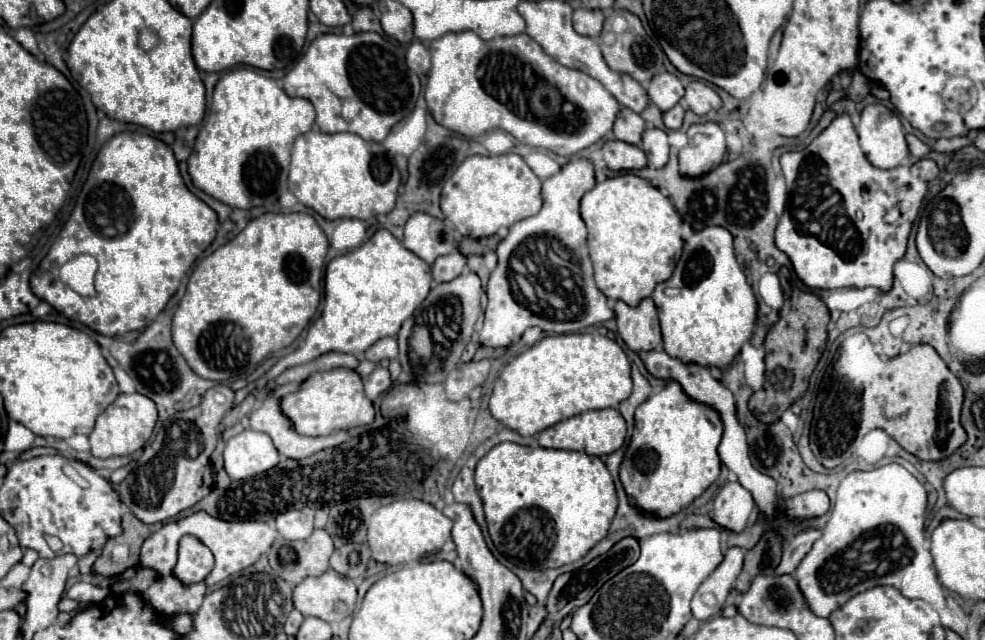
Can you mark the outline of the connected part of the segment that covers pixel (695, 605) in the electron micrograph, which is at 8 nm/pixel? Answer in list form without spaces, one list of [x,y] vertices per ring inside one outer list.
[[[741,547],[727,549],[723,563],[711,573],[711,577],[707,577],[707,581],[703,581],[703,585],[697,589],[691,601],[691,611],[695,619],[707,621],[721,613],[735,579],[743,569],[743,557],[745,551]]]

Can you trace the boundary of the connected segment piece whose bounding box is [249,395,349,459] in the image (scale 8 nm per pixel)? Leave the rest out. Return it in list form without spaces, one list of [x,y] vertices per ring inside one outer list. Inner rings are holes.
[[[273,395],[265,397],[259,403],[259,407],[253,409],[249,423],[251,423],[251,429],[267,433],[273,439],[277,451],[291,459],[303,459],[303,457],[309,457],[311,453],[317,453],[319,449],[341,445],[349,437],[347,431],[337,431],[327,437],[307,437],[307,435],[295,433],[295,429],[291,429],[291,421],[283,417],[279,409],[279,401]]]

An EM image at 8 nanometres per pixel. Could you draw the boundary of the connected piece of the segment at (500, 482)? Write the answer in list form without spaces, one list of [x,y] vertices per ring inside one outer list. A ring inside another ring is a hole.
[[[495,445],[475,467],[489,535],[497,551],[525,569],[553,569],[581,559],[609,531],[617,493],[605,463],[583,451]]]

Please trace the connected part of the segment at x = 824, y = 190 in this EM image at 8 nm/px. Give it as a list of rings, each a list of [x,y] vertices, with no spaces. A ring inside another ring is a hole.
[[[843,113],[805,149],[783,153],[781,167],[789,195],[775,229],[775,245],[789,255],[799,279],[813,289],[891,289],[893,265],[905,255],[911,225],[927,183],[937,177],[937,165],[921,159],[911,167],[873,167],[859,147],[851,117]],[[889,209],[899,209],[899,217],[891,223],[883,217]]]

